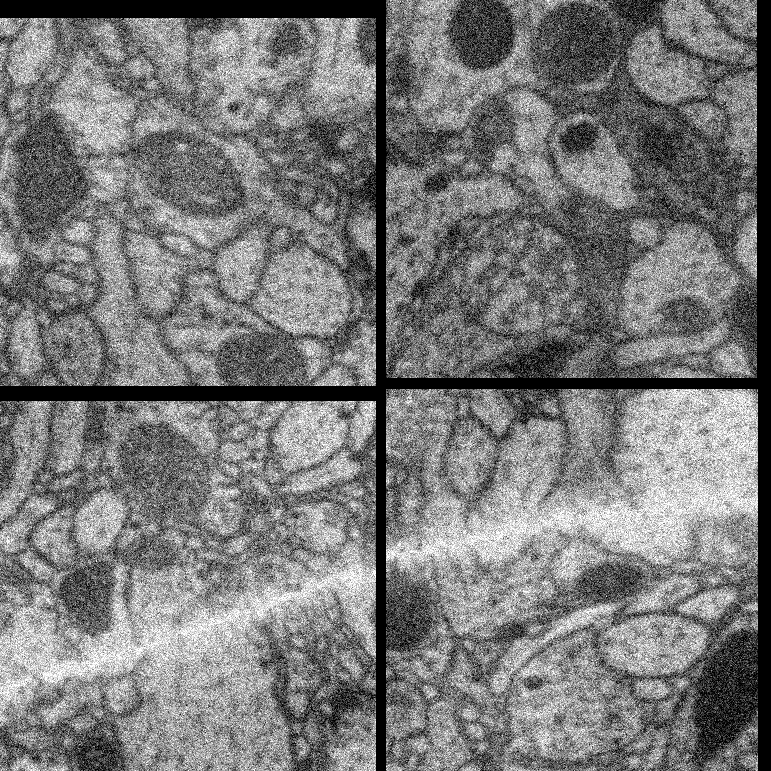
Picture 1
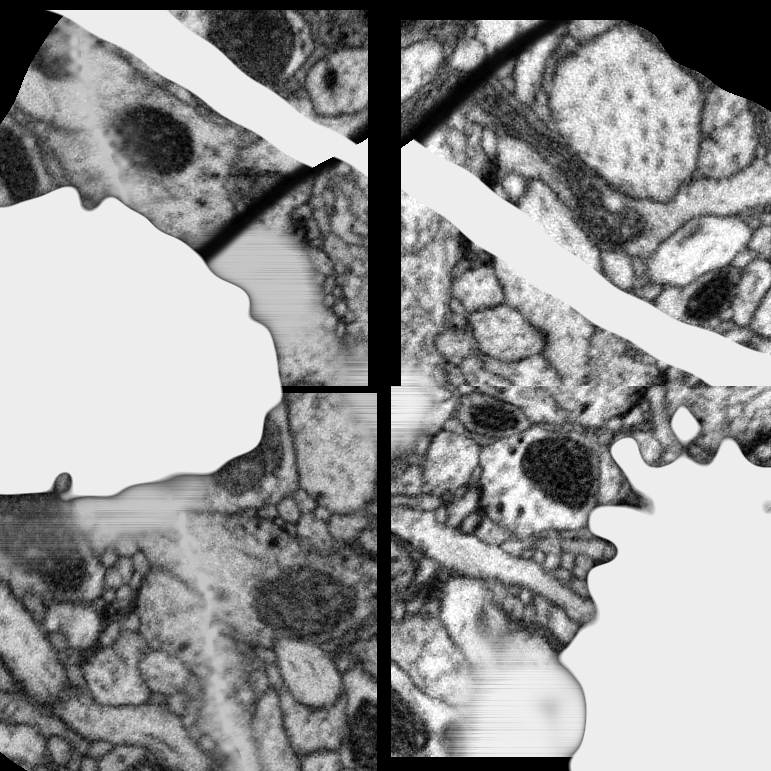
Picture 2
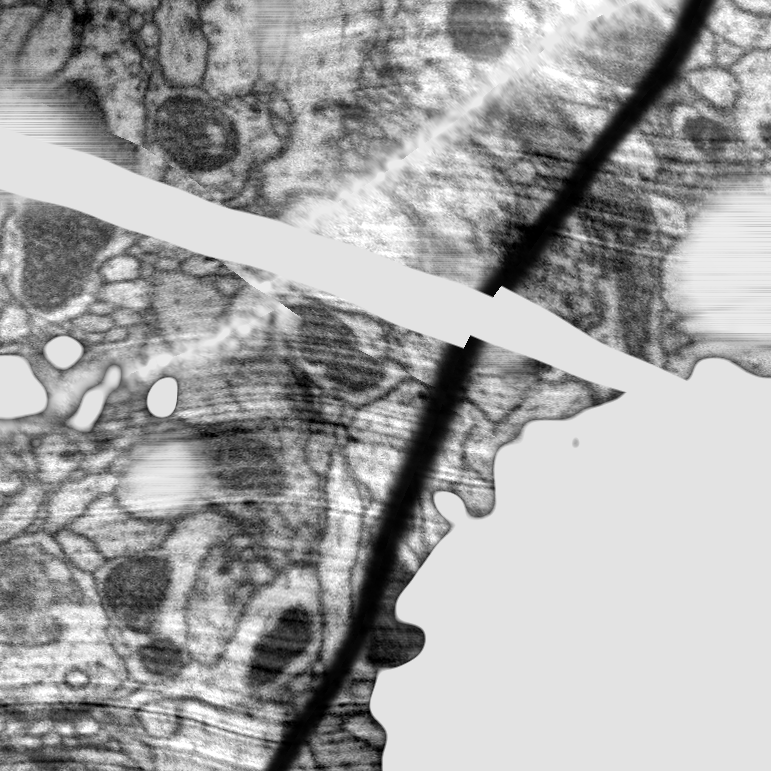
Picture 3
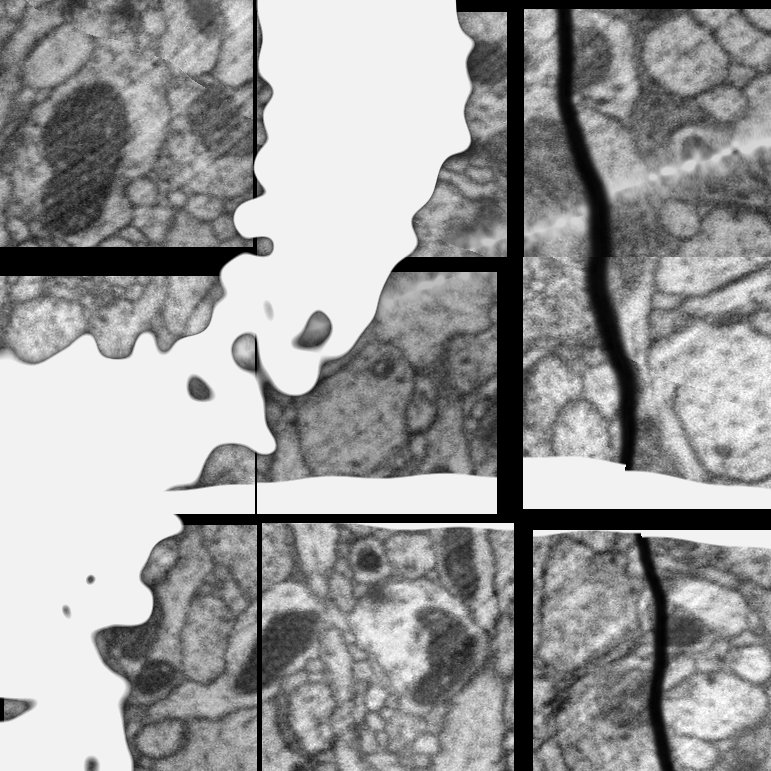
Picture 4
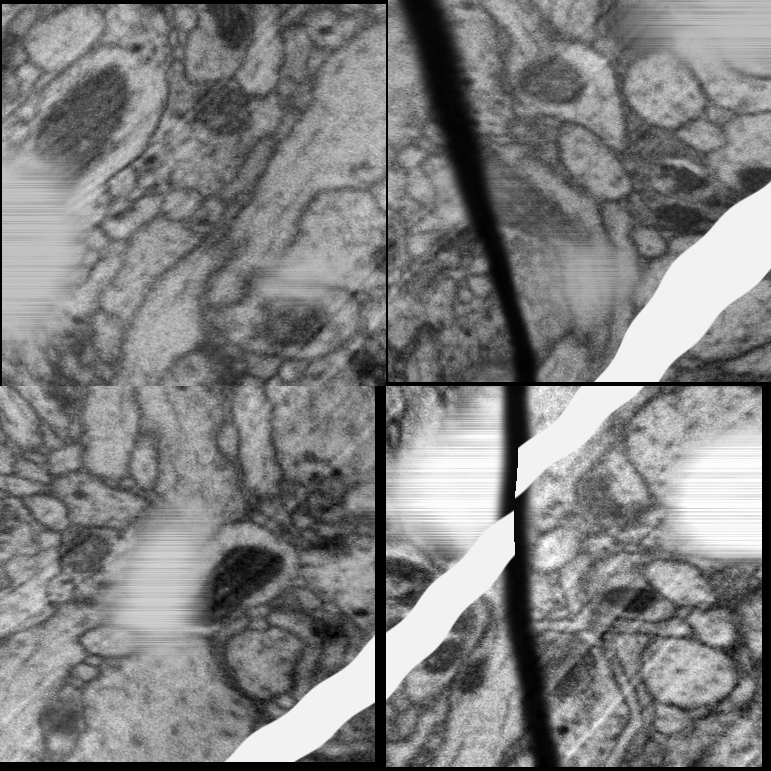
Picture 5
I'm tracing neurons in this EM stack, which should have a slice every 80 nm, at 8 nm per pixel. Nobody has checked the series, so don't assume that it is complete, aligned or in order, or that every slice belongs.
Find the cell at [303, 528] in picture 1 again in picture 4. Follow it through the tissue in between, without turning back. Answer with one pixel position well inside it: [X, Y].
[411, 555]

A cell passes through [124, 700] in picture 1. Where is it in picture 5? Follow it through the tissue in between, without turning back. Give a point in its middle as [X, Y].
[111, 641]

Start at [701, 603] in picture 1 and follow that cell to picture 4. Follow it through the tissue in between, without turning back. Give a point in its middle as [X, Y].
[753, 664]

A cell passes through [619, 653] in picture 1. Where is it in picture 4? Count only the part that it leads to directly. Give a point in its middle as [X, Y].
[715, 706]

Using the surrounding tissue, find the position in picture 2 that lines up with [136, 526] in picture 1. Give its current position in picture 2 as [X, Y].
[340, 659]

